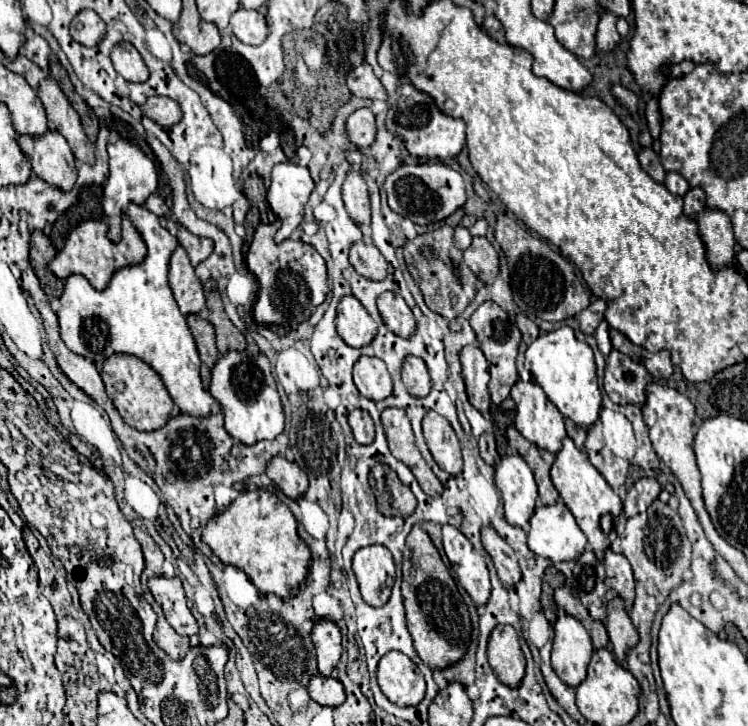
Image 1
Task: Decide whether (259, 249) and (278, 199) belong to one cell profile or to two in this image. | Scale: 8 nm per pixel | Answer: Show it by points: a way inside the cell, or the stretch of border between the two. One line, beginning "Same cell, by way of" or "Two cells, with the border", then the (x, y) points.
Two cells, with the border (274, 218), (278, 218), (282, 222), (280, 229), (276, 232), (276, 236), (274, 236), (274, 240), (281, 244), (284, 240), (290, 239)

